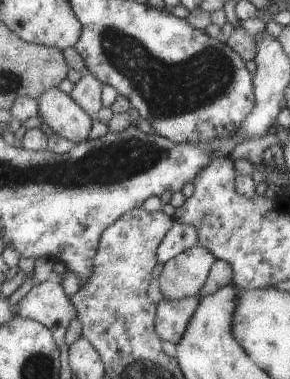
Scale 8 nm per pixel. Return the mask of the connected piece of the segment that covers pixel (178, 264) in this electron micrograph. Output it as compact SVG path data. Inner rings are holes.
M200 243L163 266L159 277L163 299L179 299L200 295L218 259Z

